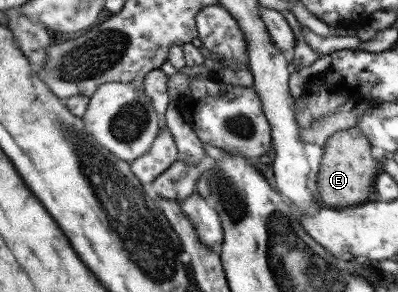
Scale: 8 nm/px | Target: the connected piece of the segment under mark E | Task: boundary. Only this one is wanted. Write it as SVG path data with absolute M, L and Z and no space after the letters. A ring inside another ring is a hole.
M357 127L339 130L331 134L323 146L316 173L318 198L329 206L363 204L374 198L374 181L381 170L381 162L371 157L371 145Z

